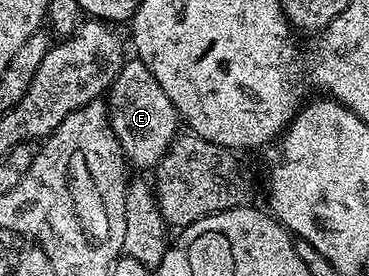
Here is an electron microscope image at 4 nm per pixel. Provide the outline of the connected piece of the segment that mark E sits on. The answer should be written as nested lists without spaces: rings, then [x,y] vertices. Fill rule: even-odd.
[[[131,57],[123,64],[105,95],[111,128],[123,150],[123,158],[132,168],[154,168],[171,148],[171,142],[180,134],[179,111],[165,97],[165,89],[157,85],[153,73],[138,58]]]

